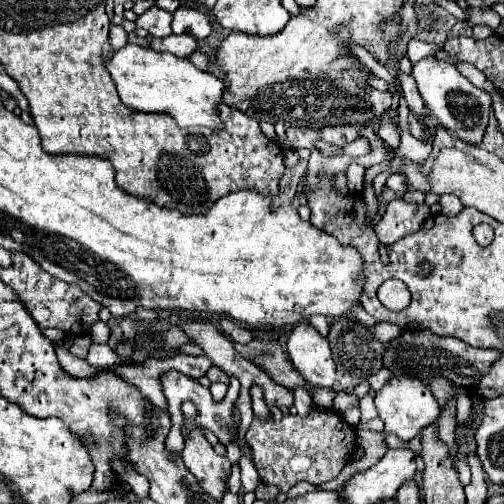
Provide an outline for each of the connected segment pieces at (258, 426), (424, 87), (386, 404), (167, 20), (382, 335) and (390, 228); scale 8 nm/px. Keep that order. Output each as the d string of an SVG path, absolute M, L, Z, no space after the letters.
M315 408L305 418L291 414L285 414L281 420L255 418L245 438L253 450L253 462L261 480L279 486L281 492L287 492L301 480L319 486L337 478L343 466L351 460L351 452L357 448L353 426L349 426L335 410Z
M427 56L421 62L413 66L413 78L417 80L419 92L425 100L425 106L429 108L431 116L439 120L449 132L453 132L457 138L477 144L483 138L489 110L491 110L491 94L485 90L475 88L467 78L459 74L459 70L445 60L437 60L435 56Z
M391 376L391 380L377 392L375 404L377 404L381 420L385 422L385 432L397 434L405 442L413 440L427 424L435 422L437 416L441 414L441 406L435 400L435 396L431 394L431 390L427 388L427 384L421 380L415 380L411 376L409 378L407 376Z
M155 6L137 18L137 26L147 30L153 38L165 38L171 34L171 20L173 20L173 14Z
M379 322L379 324L373 328L373 334L375 334L375 338L379 338L381 342L391 342L391 340L395 340L397 336L403 334L403 328L399 328L399 326L391 324L391 322Z
M403 198L391 200L387 204L385 214L375 224L375 234L379 238L379 244L391 246L403 236L417 232L429 216L431 210L427 204L409 204Z

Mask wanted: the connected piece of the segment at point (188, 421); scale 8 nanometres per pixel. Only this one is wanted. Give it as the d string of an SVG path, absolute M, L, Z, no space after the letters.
M183 402L181 410L185 416L183 426L187 430L185 448L181 452L183 462L189 468L189 472L195 474L201 488L215 500L221 500L225 492L225 478L229 478L231 472L231 462L227 456L219 456L207 442L203 428L195 422L197 416L195 404Z

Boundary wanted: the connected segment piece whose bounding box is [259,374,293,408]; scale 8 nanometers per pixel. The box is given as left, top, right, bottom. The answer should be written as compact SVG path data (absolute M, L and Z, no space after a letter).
M269 374L263 376L263 378L265 378L265 382L259 384L259 386L265 390L265 402L267 402L269 406L275 404L275 406L279 406L279 408L281 408L281 406L291 408L291 406L293 406L293 392L289 392L287 388L275 384Z

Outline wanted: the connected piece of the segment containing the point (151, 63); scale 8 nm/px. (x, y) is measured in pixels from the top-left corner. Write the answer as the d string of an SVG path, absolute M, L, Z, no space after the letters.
M127 44L113 54L113 58L107 62L107 70L117 86L121 102L127 108L139 112L165 112L175 118L179 128L223 128L217 112L217 106L225 92L223 80L195 68L187 58L179 58L167 52L155 52L137 44Z

